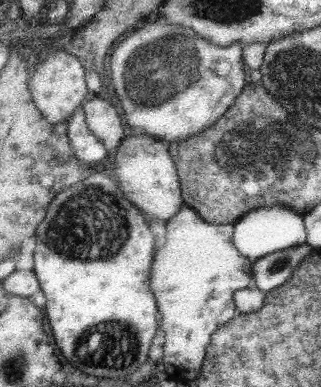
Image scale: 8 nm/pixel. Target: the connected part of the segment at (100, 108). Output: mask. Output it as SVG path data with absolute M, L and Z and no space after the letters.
M93 98L83 104L82 110L86 127L104 149L111 151L118 147L124 138L124 129L116 109L102 99Z

